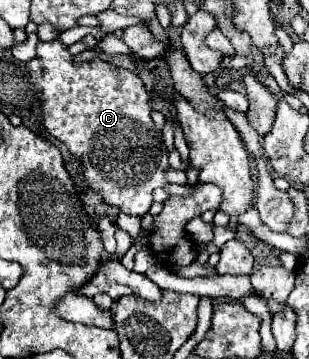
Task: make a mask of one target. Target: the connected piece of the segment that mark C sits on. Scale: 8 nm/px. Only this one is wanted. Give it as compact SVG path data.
M59 41L39 43L37 55L27 63L27 67L33 83L41 91L45 129L53 137L61 139L69 147L69 151L81 161L83 175L89 181L89 187L103 193L103 199L109 205L119 207L127 215L143 217L149 212L153 203L153 195L151 195L153 189L165 187L167 183L179 183L179 185L187 183L185 171L175 171L167 163L167 149L163 137L155 129L151 119L149 95L135 73L127 69L119 69L103 59L93 59L83 65L71 65L71 53L67 51L67 45Z

